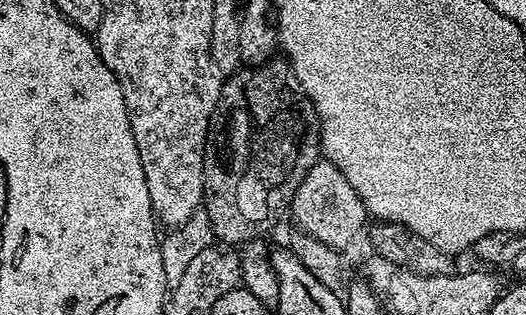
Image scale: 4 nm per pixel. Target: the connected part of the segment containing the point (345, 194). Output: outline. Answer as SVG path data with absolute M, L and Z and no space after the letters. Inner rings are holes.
M321 158L321 166L312 166L298 187L289 209L298 229L337 249L344 257L362 265L375 255L369 233L367 208L343 172L331 160ZM351 259L351 260L350 260Z

